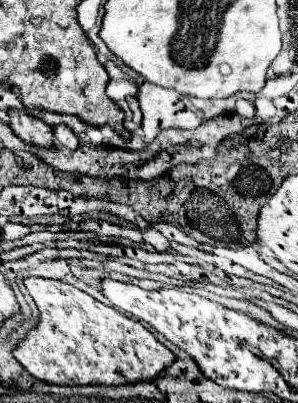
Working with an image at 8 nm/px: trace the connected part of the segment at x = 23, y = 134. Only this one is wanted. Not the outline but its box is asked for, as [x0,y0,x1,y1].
[8,111,54,149]

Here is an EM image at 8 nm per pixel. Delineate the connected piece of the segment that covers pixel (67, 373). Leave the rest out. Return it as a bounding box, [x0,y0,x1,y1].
[14,277,176,385]

